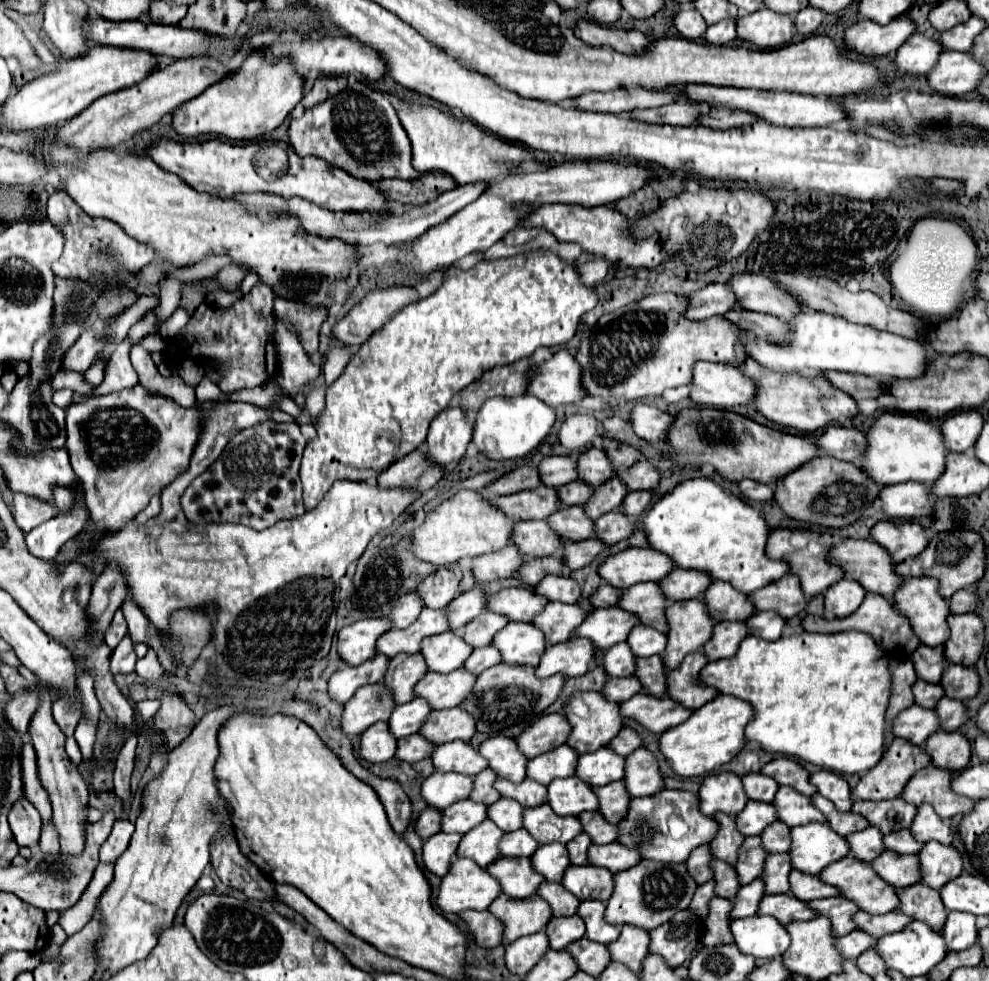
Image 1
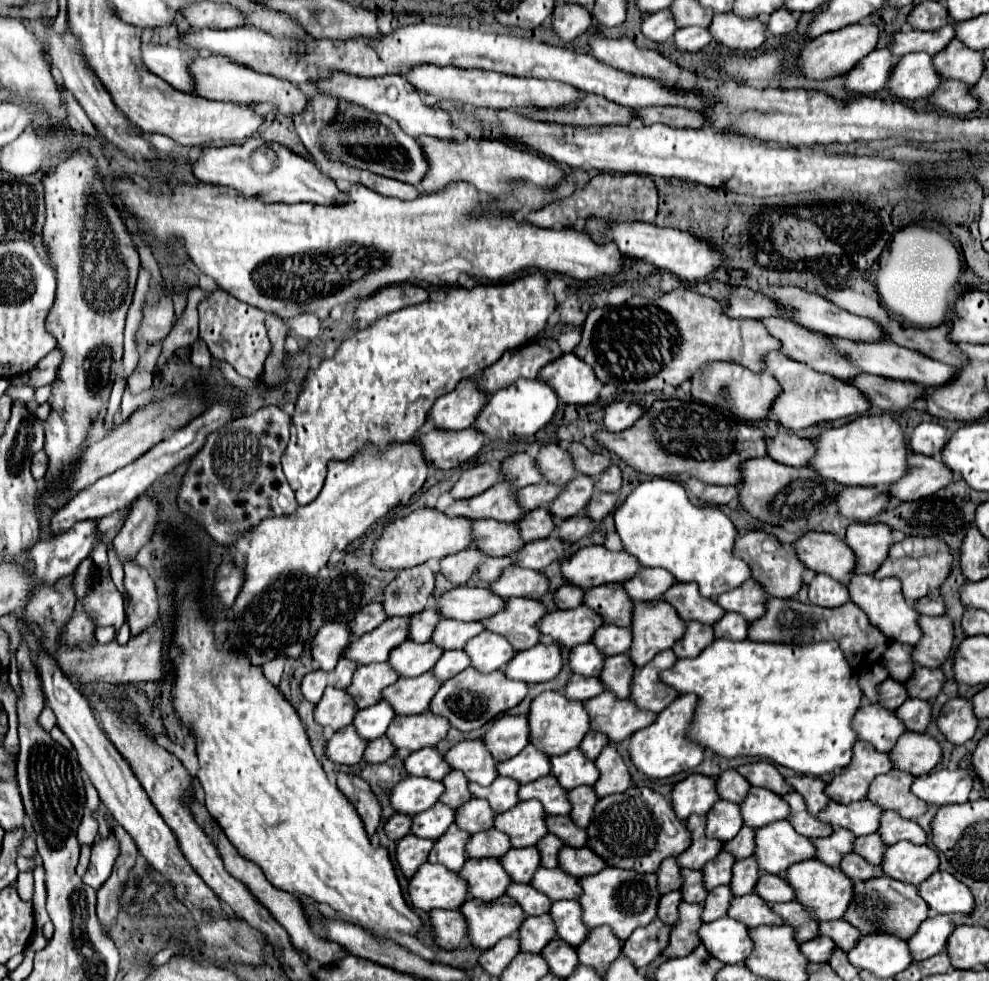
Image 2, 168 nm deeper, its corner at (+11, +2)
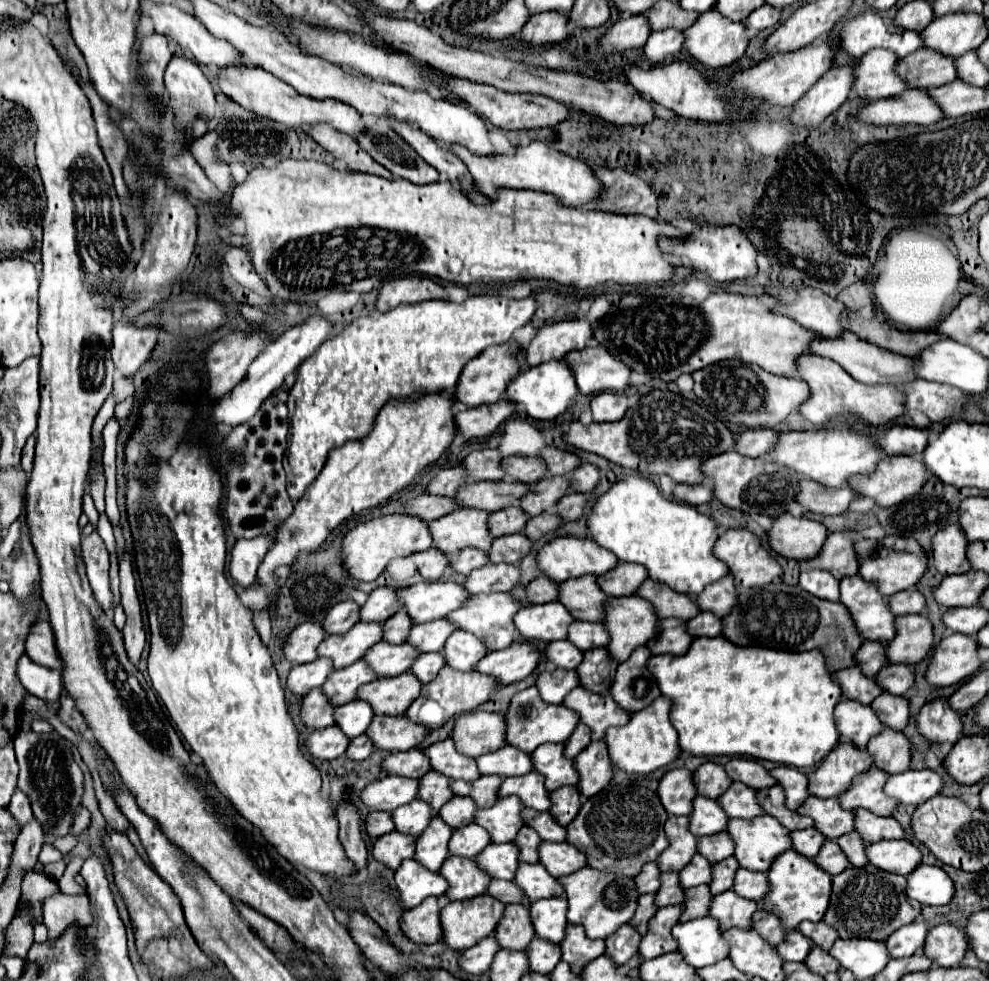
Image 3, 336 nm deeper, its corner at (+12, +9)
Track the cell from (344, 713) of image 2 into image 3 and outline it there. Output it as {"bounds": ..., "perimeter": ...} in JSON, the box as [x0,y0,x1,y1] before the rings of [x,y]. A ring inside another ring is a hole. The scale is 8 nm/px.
{"bounds":[301,689,333,731],"perimeter":[[[311,689],[303,701],[301,701],[301,723],[315,731],[315,729],[325,729],[329,725],[333,725],[333,705],[329,705],[327,697],[323,697],[323,691]]]}

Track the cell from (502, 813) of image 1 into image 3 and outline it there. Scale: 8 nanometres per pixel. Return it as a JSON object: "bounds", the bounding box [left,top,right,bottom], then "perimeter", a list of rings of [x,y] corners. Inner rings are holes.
{"bounds":[439,797,477,829],"perimeter":[[[453,797],[451,801],[447,801],[447,805],[443,805],[439,817],[447,821],[451,829],[459,829],[473,821],[475,811],[477,811],[477,805],[471,801],[471,797]]]}

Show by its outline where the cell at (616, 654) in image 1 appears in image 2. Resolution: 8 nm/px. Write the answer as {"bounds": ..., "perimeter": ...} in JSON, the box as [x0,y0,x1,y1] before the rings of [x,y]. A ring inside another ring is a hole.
{"bounds":[570,644,606,676],"perimeter":[[[580,644],[570,654],[570,668],[582,676],[600,676],[606,656],[596,648],[596,644]]]}

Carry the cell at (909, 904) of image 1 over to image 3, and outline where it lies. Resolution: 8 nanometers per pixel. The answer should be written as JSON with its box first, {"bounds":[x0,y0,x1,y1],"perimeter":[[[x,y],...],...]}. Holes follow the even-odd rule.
{"bounds":[823,865,921,941],"perimeter":[[[873,865],[847,867],[843,873],[833,877],[831,899],[823,921],[833,927],[841,939],[859,937],[883,941],[899,927],[913,923],[921,913],[921,907],[907,897],[905,887],[907,881],[903,875],[891,875],[887,871],[875,869]]]}

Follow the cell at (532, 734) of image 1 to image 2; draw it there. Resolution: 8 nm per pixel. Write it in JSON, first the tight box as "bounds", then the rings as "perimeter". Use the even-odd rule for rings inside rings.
{"bounds":[482,714,530,762],"perimeter":[[[528,714],[498,718],[482,740],[498,762],[516,756],[526,744],[530,744]]]}

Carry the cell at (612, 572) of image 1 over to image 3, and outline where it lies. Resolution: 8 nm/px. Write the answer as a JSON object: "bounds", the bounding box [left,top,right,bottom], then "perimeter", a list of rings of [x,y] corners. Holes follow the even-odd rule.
{"bounds":[537,537,617,583],"perimeter":[[[557,537],[545,543],[537,551],[537,565],[555,583],[563,583],[571,577],[607,573],[617,565],[615,557],[607,549],[599,549],[589,537]]]}

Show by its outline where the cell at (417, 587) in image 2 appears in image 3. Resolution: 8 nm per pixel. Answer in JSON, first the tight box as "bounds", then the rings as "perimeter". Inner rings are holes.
{"bounds":[359,587,401,623],"perimeter":[[[379,587],[379,589],[375,589],[369,595],[367,603],[361,607],[359,621],[383,623],[391,615],[395,615],[395,611],[401,609],[401,605],[395,601],[395,591],[397,589],[393,589],[393,587]]]}

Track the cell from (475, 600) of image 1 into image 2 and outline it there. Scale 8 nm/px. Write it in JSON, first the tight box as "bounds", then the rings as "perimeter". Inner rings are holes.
{"bounds":[408,608,442,642],"perimeter":[[[426,608],[424,612],[412,616],[412,632],[408,638],[410,640],[414,638],[416,642],[428,642],[440,620],[442,620],[442,614],[438,608]]]}

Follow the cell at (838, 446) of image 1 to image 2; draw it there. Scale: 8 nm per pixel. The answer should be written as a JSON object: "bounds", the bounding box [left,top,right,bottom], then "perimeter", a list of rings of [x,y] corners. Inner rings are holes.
{"bounds":[768,432,816,466],"perimeter":[[[780,432],[768,444],[768,456],[788,466],[808,466],[816,456],[816,438]]]}

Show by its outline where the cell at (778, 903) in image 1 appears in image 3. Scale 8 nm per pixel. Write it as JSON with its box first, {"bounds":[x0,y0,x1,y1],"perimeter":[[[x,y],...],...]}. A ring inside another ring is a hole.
{"bounds":[709,891,757,931],"perimeter":[[[725,891],[721,895],[715,895],[709,905],[709,917],[719,921],[721,931],[727,931],[729,927],[749,929],[751,927],[751,915],[757,911],[755,901],[747,901],[733,891]]]}

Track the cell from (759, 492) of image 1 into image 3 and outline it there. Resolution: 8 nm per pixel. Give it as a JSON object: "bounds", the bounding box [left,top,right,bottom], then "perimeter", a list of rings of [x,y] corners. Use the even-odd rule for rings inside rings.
{"bounds":[673,481,713,505],"perimeter":[[[703,481],[697,485],[675,485],[673,495],[689,505],[701,505],[701,503],[709,503],[713,499],[713,489],[711,489],[711,481]]]}

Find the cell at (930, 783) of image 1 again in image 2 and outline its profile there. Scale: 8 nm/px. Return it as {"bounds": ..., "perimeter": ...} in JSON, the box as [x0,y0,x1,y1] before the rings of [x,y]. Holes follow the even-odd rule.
{"bounds":[868,770,928,820],"perimeter":[[[892,770],[888,776],[878,776],[872,782],[868,800],[882,804],[884,810],[896,810],[908,820],[916,820],[928,810],[928,804],[912,794],[914,776],[904,770]]]}

